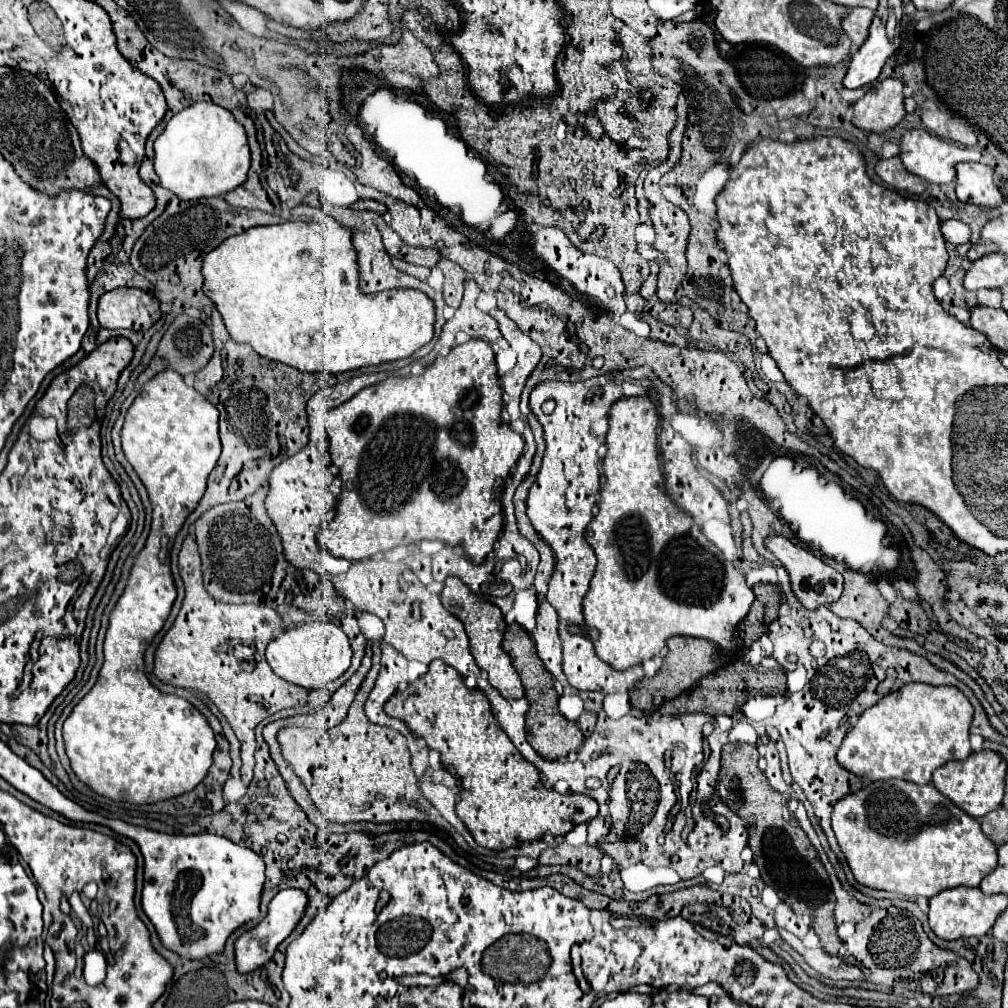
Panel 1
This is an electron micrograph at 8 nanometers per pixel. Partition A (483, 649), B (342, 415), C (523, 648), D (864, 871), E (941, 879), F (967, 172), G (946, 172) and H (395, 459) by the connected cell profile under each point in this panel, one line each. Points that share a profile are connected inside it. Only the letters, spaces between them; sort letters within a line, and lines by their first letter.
A
B H
C
D E
F
G

